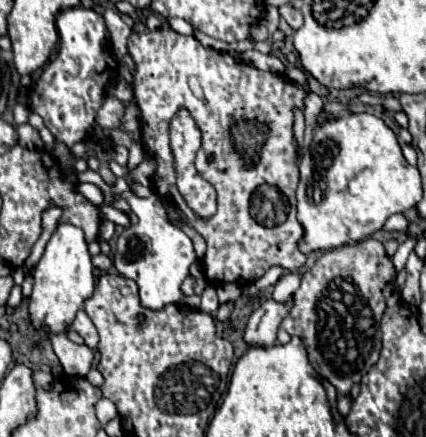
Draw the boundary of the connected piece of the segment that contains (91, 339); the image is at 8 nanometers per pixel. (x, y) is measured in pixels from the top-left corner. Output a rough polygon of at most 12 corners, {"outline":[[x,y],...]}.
{"outline":[[85,310],[77,312],[71,330],[81,334],[91,350],[97,348],[97,330]]}

